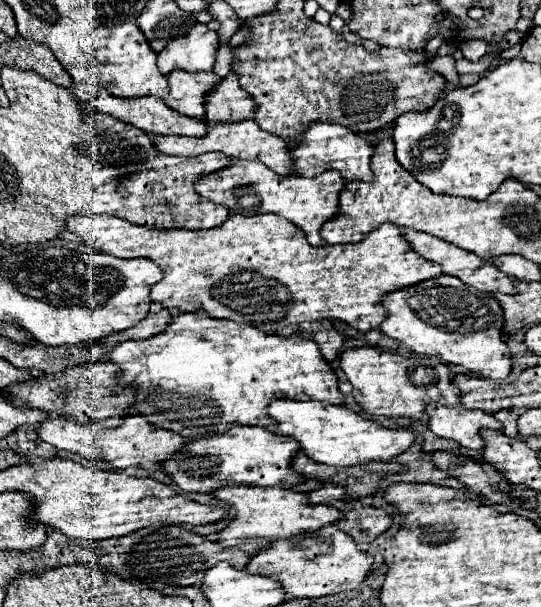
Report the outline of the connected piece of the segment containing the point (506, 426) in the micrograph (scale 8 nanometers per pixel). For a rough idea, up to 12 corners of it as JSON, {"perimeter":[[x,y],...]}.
{"perimeter":[[499,411],[495,417],[503,423],[503,433],[517,435],[517,419],[513,411]]}

